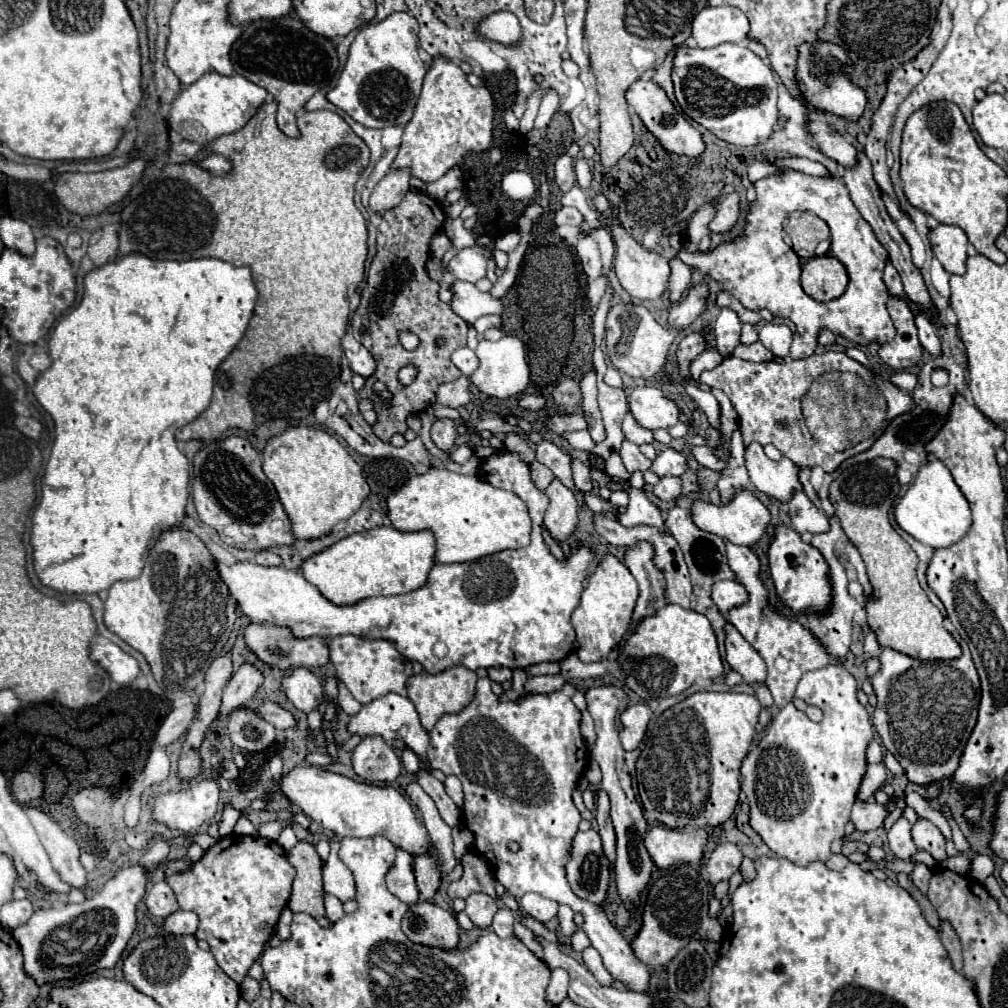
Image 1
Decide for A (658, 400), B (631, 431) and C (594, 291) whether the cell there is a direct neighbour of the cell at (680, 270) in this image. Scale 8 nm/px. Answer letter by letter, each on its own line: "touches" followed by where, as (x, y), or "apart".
A: apart
B: apart
C: apart

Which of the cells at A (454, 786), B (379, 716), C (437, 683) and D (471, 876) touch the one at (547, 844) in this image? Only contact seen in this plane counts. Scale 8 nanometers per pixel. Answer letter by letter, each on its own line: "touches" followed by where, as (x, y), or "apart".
A: touches (461, 786)
B: touches (427, 750)
C: touches (458, 711)
D: touches (487, 861)

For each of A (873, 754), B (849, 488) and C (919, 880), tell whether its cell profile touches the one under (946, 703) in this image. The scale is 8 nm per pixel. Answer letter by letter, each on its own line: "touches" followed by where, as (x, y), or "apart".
A: touches (880, 742)
B: touches (926, 660)
C: apart

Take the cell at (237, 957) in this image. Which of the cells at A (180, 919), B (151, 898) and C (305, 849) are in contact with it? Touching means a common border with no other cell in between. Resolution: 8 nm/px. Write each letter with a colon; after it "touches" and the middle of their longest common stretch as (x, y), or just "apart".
A: touches (193, 913)
B: touches (172, 890)
C: touches (293, 878)

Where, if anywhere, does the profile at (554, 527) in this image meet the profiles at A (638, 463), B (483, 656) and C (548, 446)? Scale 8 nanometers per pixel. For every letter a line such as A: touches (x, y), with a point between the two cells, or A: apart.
A: apart
B: touches (546, 509)
C: touches (565, 485)

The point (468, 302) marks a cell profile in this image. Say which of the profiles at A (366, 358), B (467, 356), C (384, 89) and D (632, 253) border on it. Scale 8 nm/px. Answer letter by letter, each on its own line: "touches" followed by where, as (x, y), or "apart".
A: apart
B: apart
C: apart
D: apart

